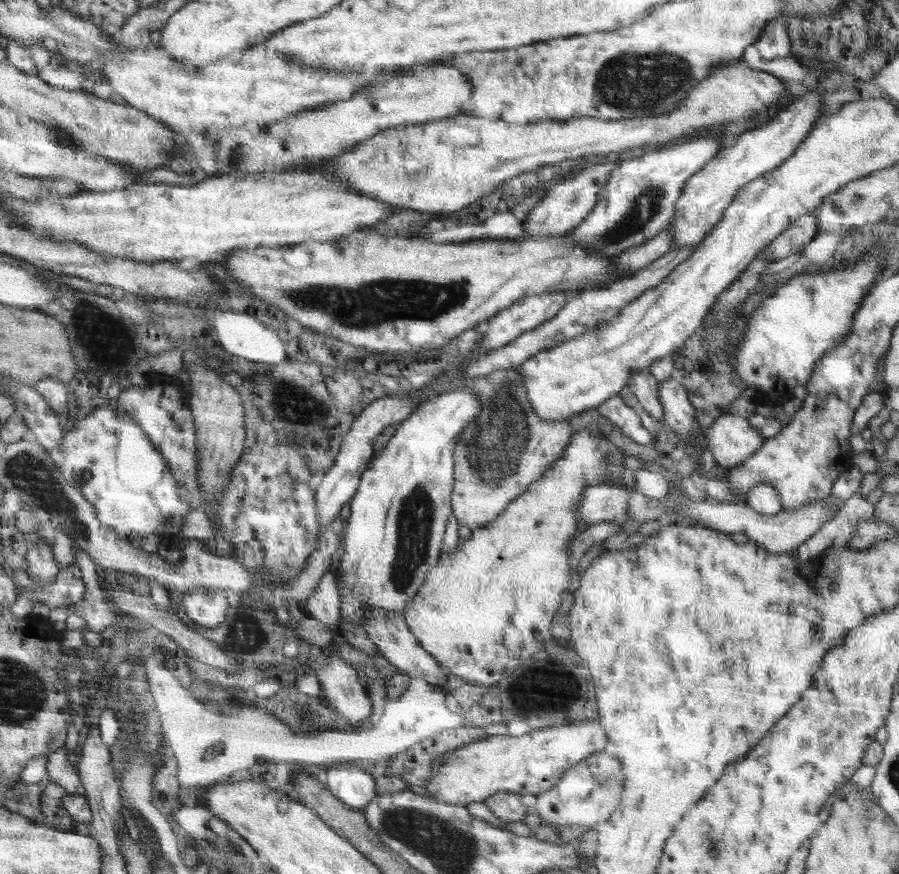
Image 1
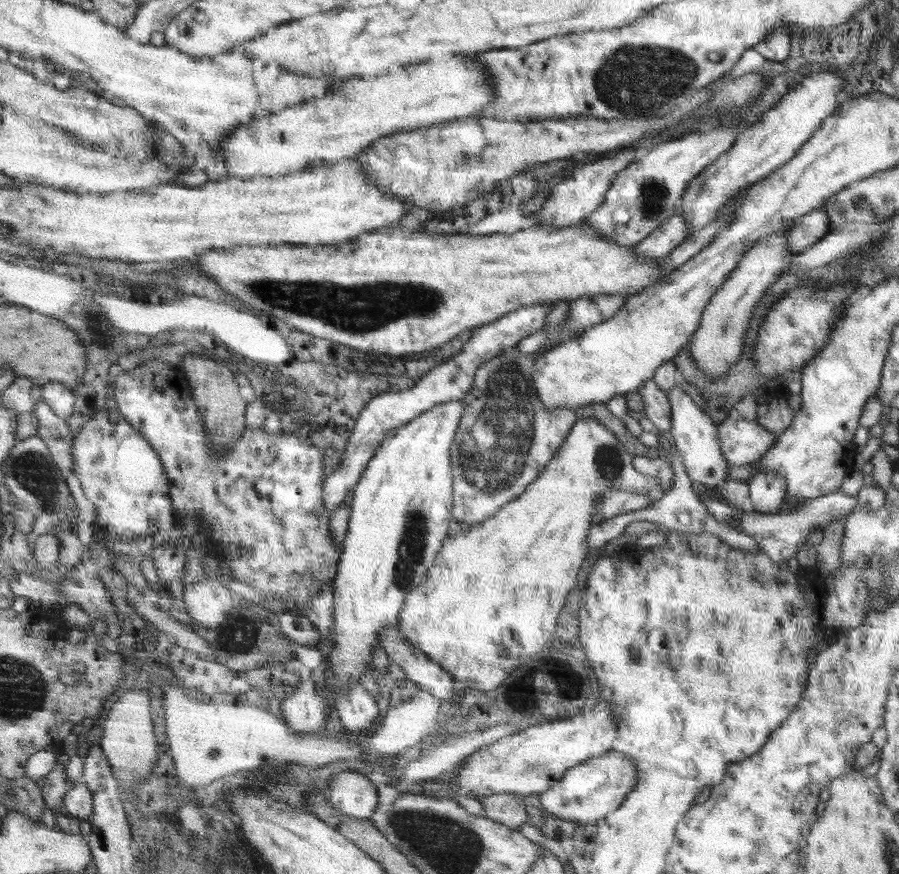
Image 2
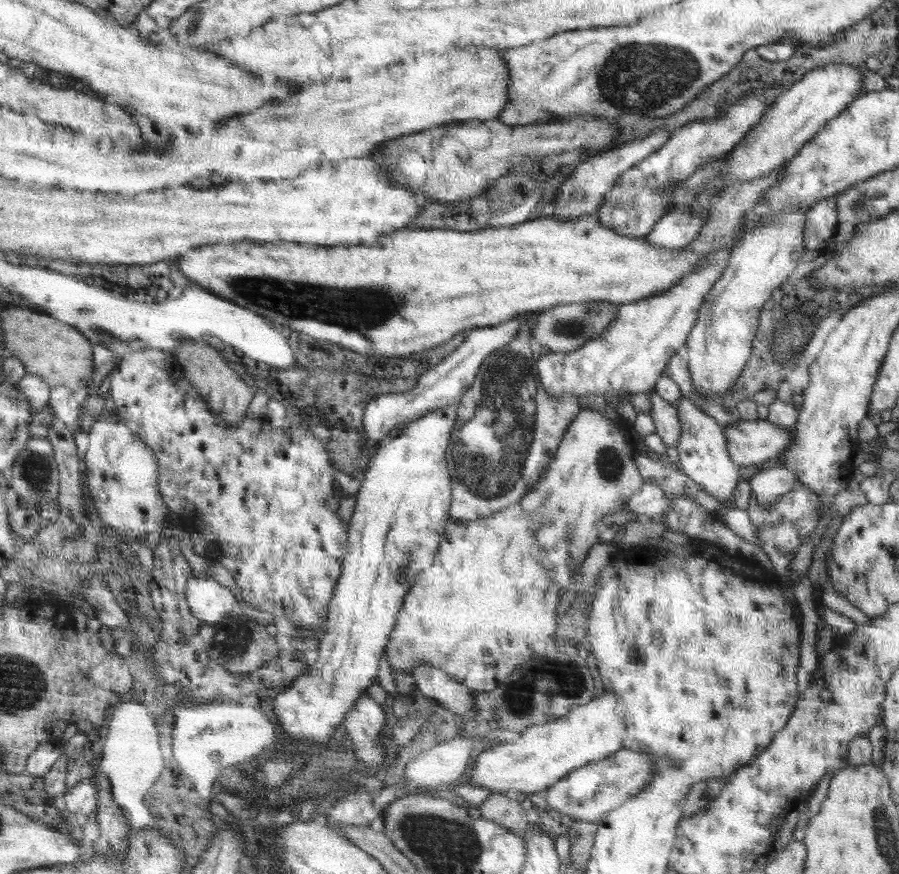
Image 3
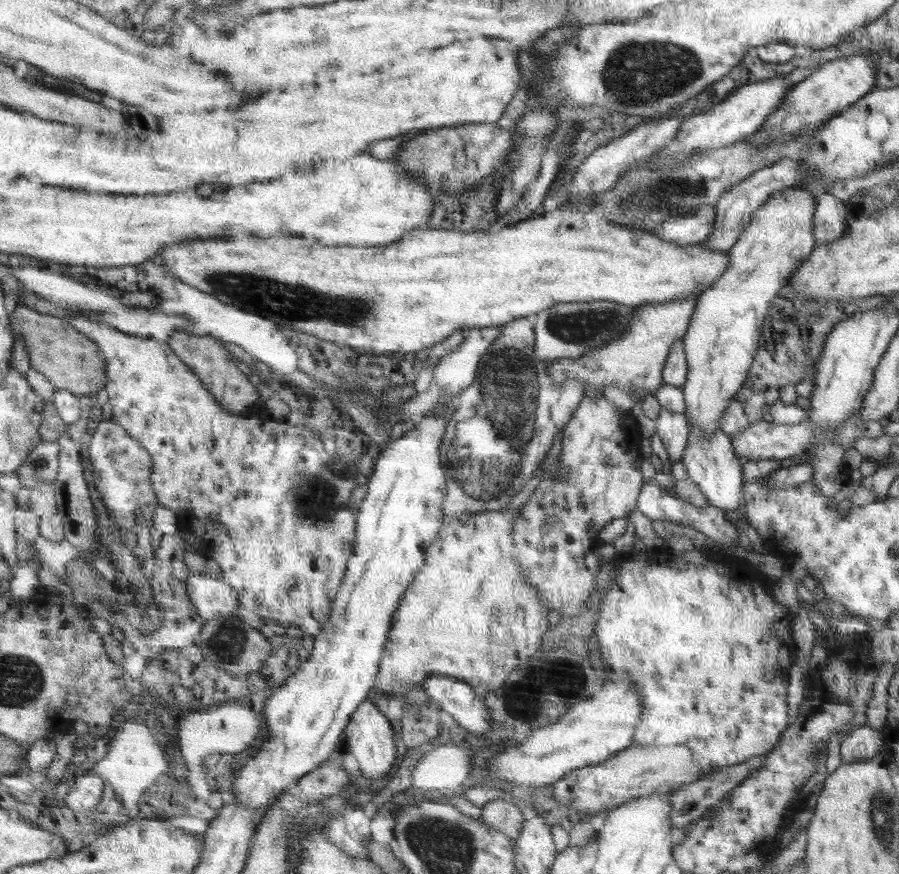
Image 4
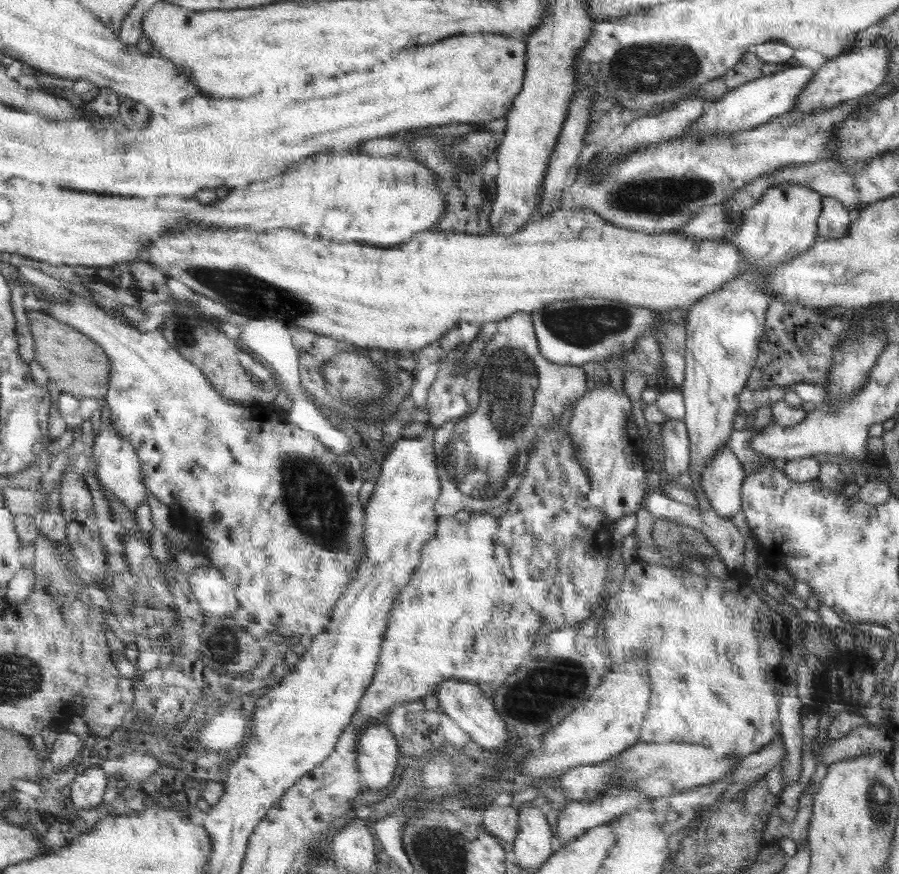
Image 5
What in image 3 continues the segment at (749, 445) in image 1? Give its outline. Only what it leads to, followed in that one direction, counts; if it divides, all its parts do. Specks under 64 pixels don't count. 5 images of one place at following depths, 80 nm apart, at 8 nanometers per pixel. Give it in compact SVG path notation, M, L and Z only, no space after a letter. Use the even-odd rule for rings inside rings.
M766 419L740 421L723 428L726 437L726 446L731 461L738 466L758 465L769 458L776 458L787 451L794 443L794 429L788 426L778 426L768 422Z

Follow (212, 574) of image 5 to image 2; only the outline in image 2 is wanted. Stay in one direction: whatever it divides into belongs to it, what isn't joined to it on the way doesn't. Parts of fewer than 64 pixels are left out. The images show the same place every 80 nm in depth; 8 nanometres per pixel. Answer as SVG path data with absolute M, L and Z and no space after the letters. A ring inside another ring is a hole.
M218 581L187 584L183 590L186 612L202 626L216 628L234 607L233 594Z

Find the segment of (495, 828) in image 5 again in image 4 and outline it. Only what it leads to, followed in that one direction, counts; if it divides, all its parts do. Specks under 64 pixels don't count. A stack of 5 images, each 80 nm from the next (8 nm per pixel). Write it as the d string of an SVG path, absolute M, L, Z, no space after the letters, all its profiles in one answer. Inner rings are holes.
M501 795L481 808L480 818L493 829L505 832L513 840L521 835L525 822L520 803L511 803Z

